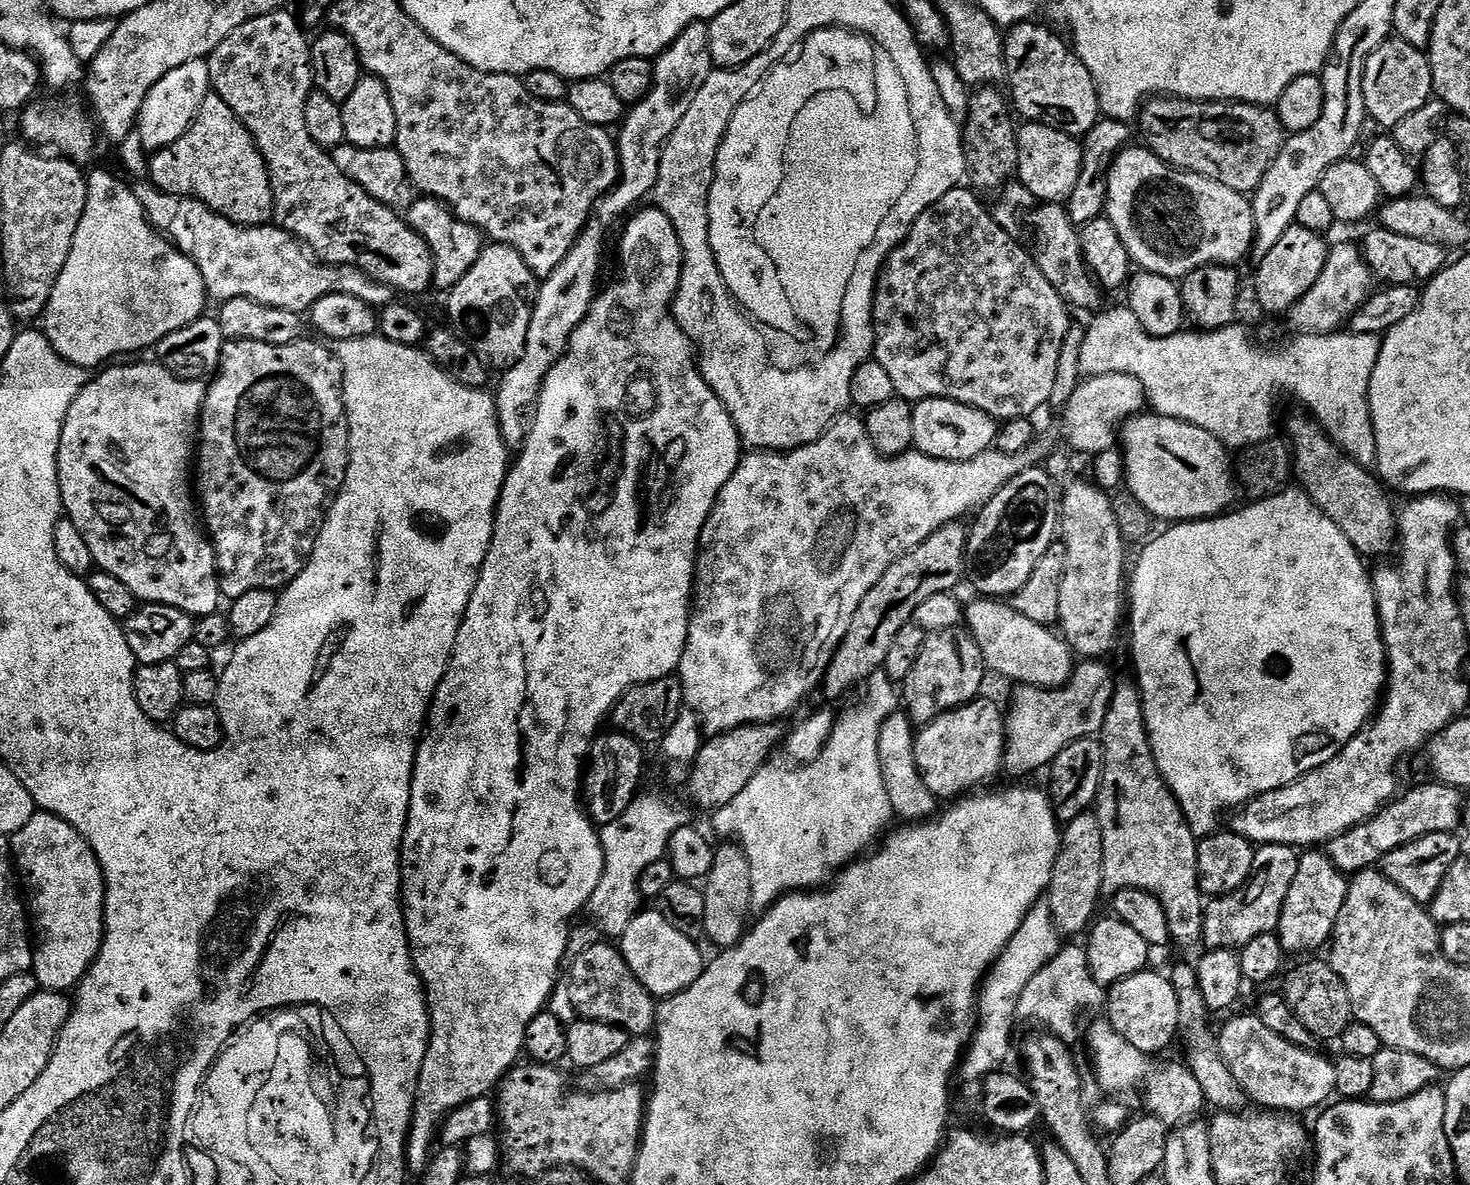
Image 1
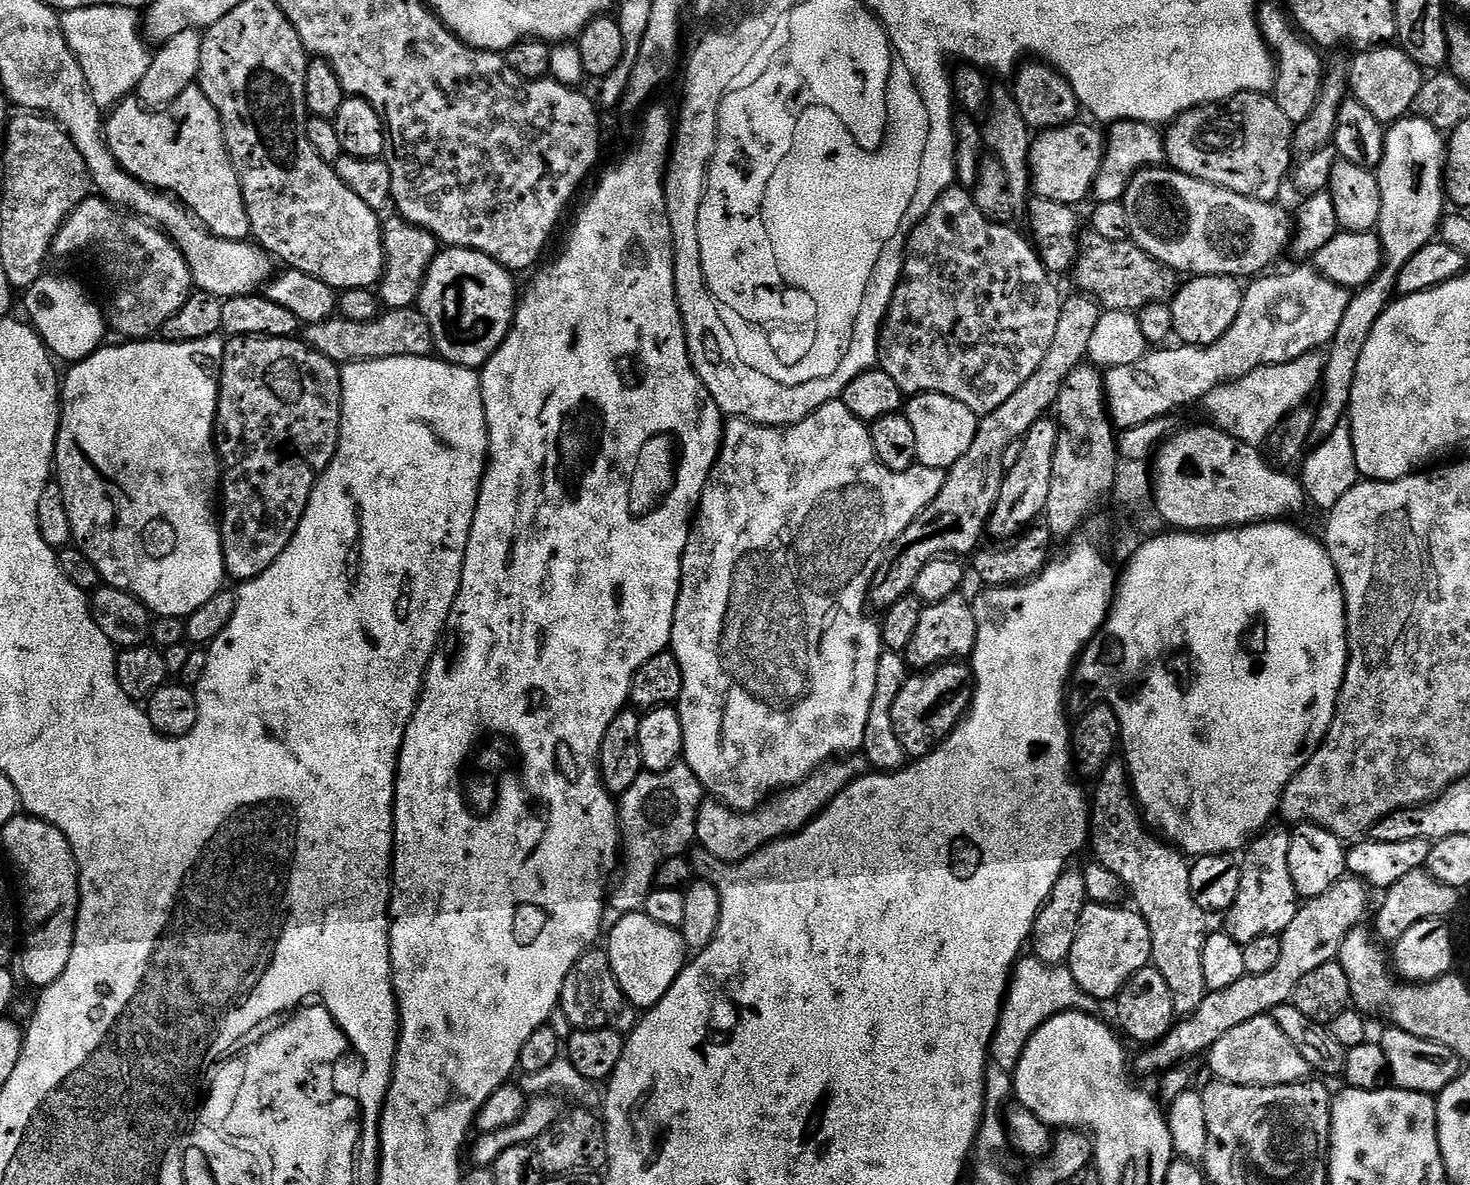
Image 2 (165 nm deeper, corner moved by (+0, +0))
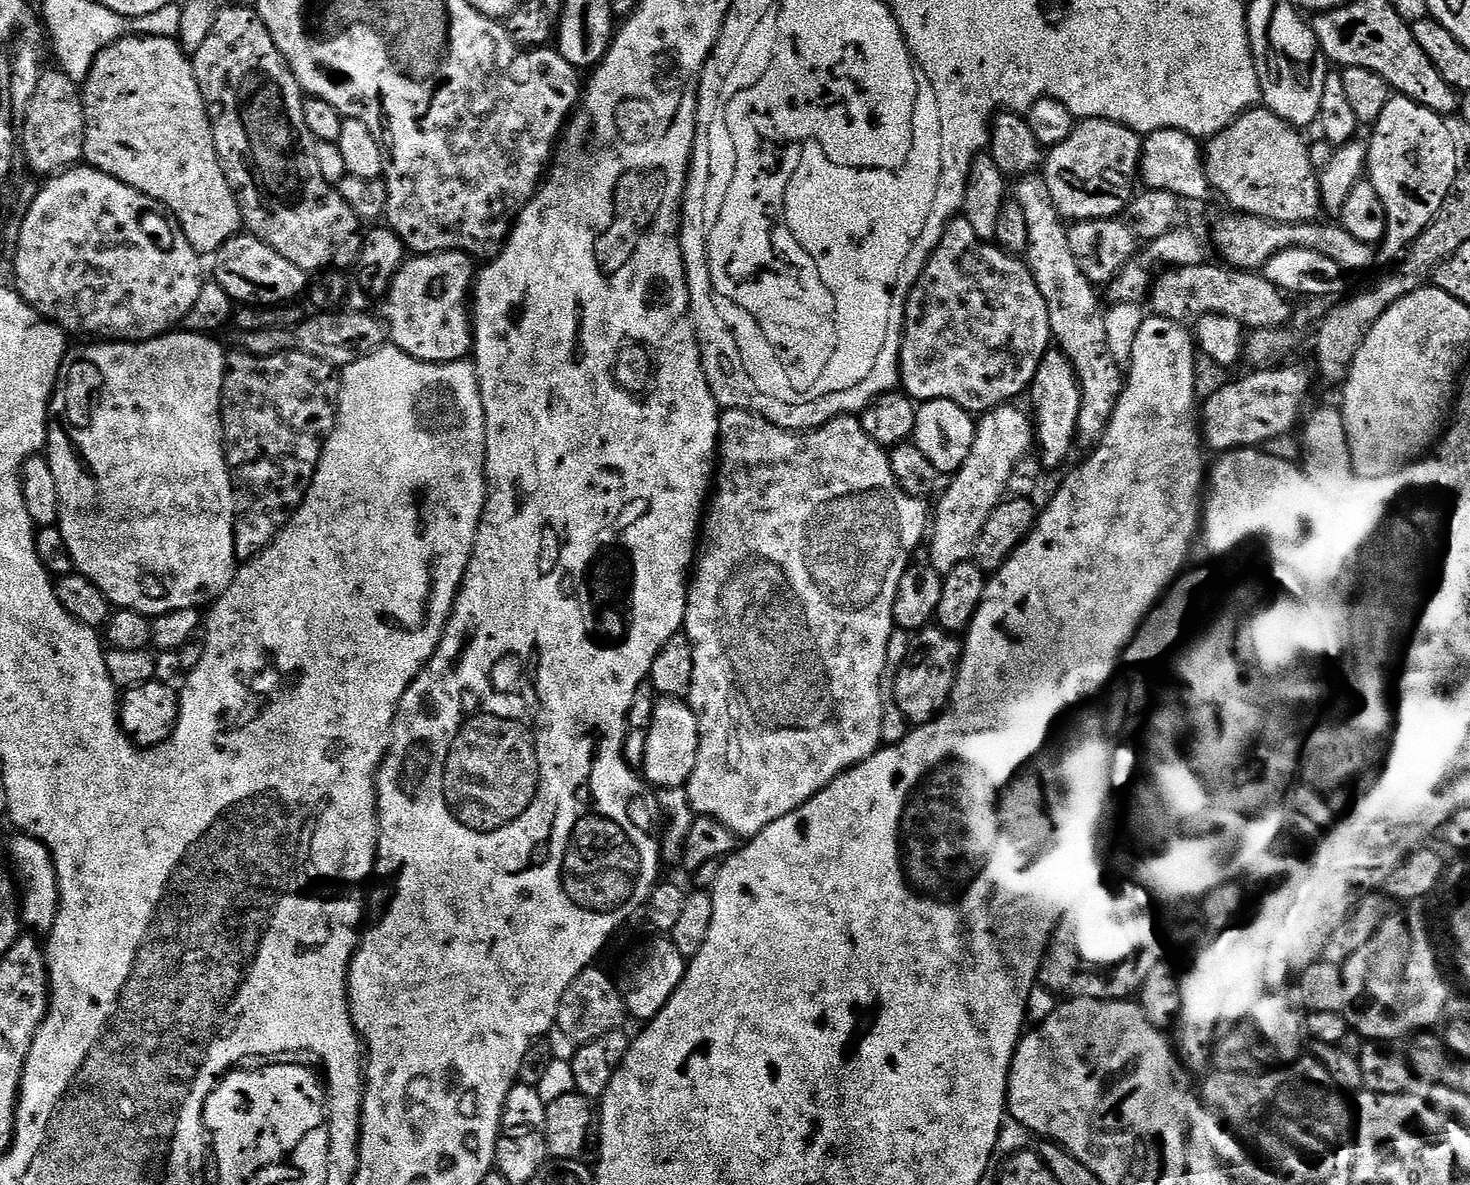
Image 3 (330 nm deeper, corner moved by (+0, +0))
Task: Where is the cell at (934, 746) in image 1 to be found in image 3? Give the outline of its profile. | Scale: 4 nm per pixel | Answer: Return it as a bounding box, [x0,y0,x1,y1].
[892,626,961,725]

